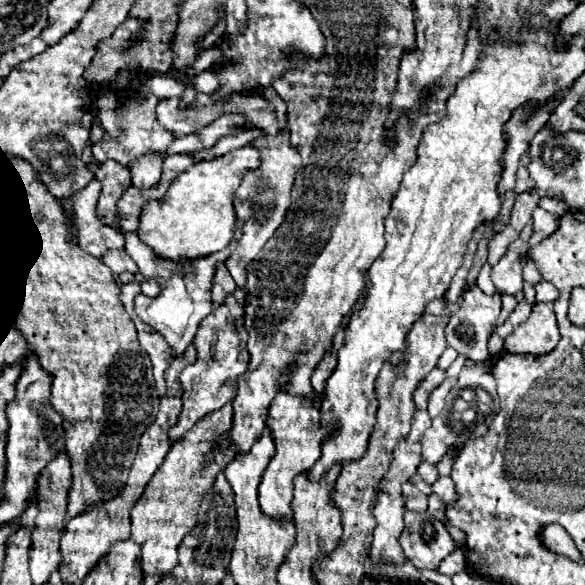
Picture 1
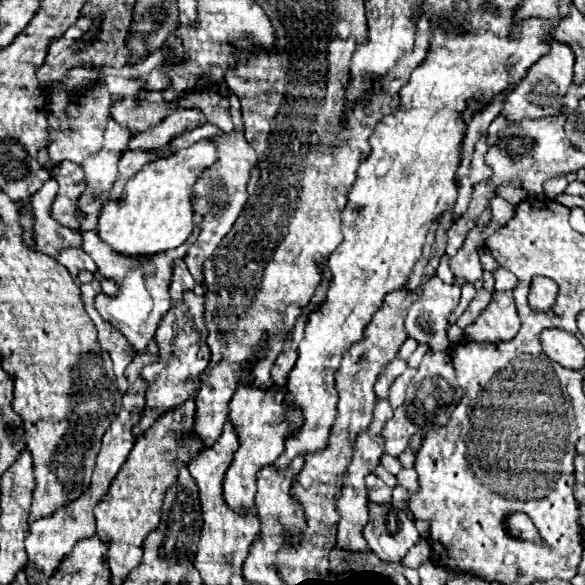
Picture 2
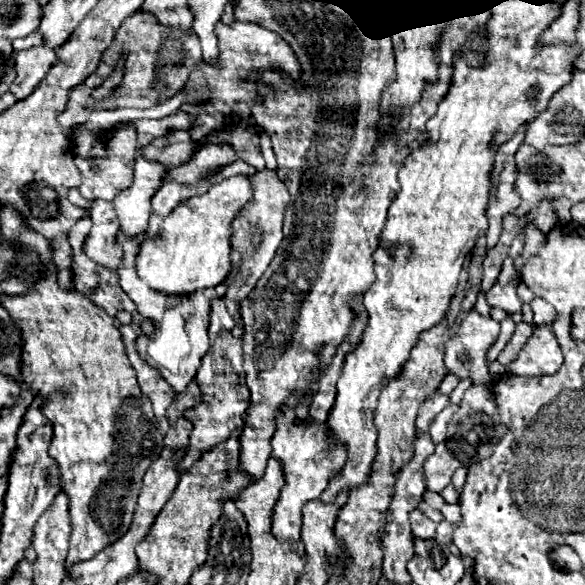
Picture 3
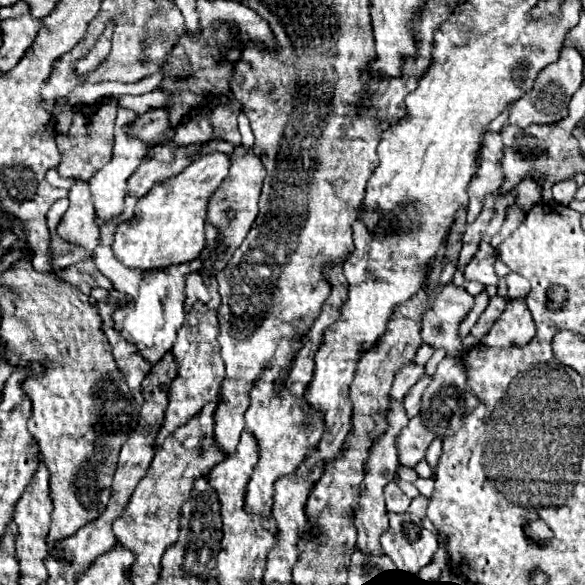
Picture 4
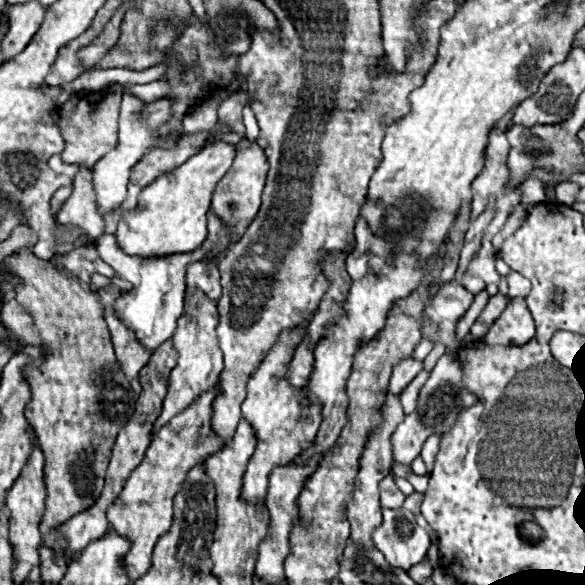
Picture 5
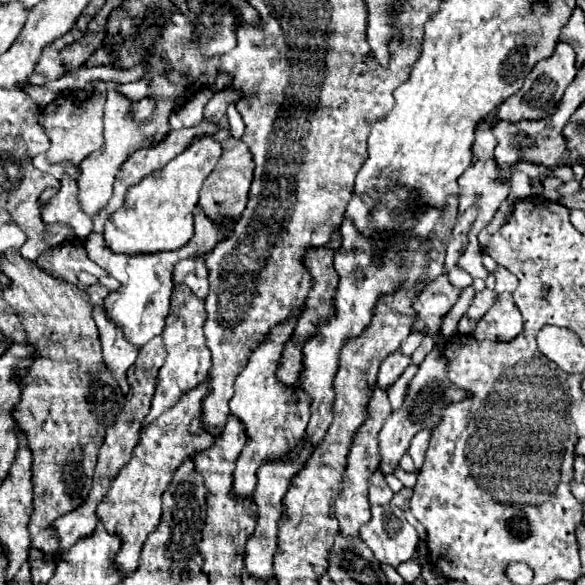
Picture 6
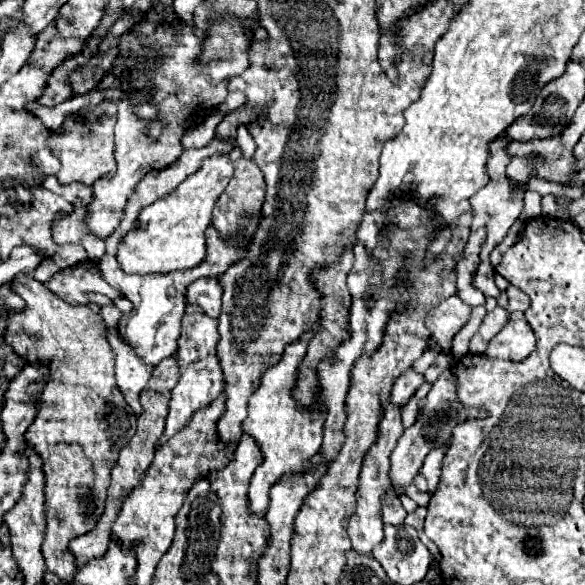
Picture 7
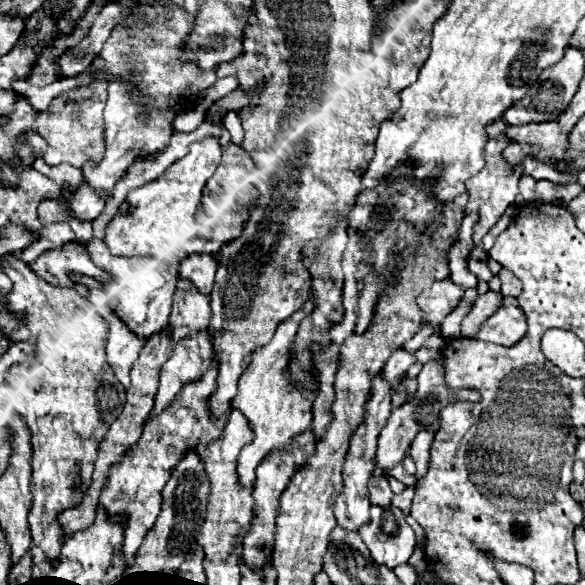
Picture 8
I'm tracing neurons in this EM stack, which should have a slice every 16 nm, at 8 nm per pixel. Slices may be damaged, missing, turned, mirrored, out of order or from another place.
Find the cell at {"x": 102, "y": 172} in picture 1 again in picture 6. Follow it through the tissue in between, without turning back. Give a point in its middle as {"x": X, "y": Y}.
{"x": 64, "y": 208}

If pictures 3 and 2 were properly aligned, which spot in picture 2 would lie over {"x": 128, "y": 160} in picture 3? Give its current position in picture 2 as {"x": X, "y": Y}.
{"x": 99, "y": 121}

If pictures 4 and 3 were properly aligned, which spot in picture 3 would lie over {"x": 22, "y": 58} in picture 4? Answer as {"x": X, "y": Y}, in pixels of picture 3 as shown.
{"x": 35, "y": 88}

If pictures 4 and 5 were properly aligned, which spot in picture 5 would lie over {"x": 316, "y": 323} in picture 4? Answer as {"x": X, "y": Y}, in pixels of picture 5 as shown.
{"x": 316, "y": 317}

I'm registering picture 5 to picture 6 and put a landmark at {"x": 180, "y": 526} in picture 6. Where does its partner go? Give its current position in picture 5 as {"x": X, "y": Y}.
{"x": 191, "y": 528}

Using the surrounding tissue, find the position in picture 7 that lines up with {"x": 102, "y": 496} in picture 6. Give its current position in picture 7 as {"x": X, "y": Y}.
{"x": 115, "y": 517}

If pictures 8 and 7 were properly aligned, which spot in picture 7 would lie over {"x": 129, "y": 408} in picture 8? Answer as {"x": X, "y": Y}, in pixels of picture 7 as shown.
{"x": 140, "y": 433}

